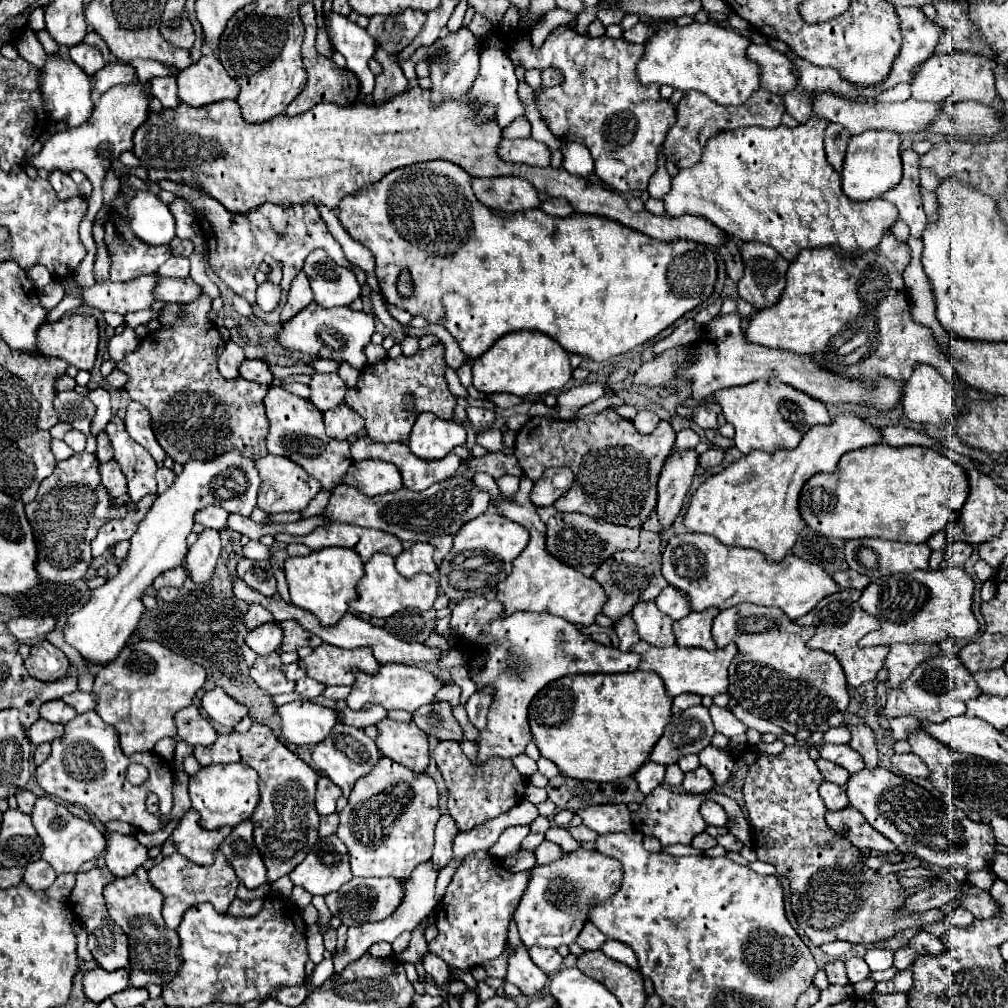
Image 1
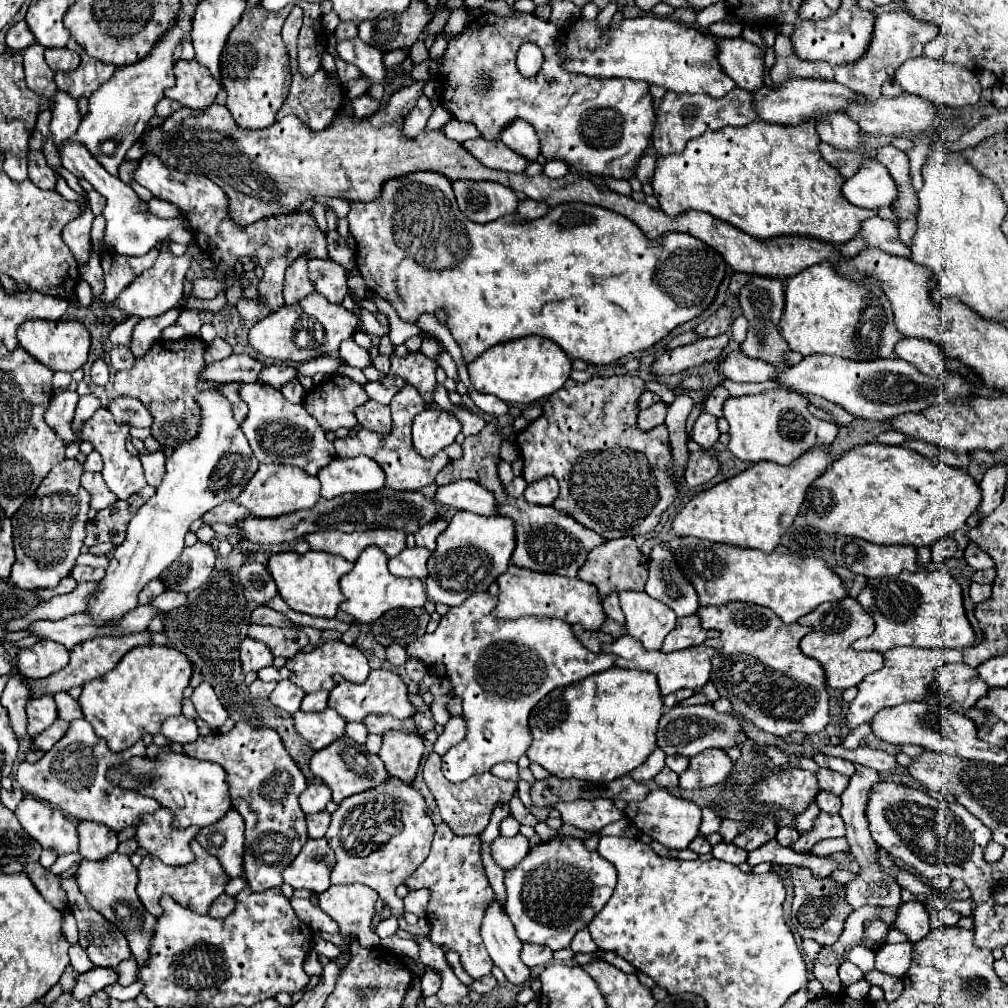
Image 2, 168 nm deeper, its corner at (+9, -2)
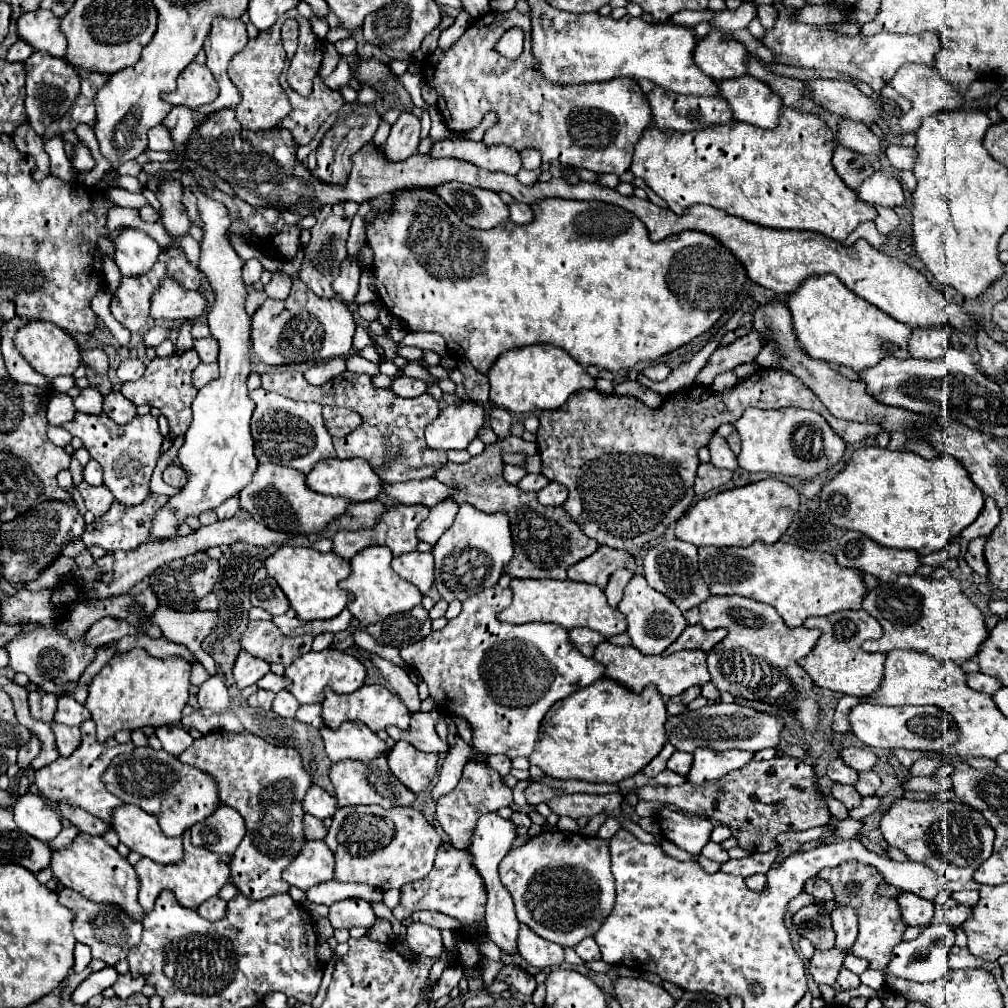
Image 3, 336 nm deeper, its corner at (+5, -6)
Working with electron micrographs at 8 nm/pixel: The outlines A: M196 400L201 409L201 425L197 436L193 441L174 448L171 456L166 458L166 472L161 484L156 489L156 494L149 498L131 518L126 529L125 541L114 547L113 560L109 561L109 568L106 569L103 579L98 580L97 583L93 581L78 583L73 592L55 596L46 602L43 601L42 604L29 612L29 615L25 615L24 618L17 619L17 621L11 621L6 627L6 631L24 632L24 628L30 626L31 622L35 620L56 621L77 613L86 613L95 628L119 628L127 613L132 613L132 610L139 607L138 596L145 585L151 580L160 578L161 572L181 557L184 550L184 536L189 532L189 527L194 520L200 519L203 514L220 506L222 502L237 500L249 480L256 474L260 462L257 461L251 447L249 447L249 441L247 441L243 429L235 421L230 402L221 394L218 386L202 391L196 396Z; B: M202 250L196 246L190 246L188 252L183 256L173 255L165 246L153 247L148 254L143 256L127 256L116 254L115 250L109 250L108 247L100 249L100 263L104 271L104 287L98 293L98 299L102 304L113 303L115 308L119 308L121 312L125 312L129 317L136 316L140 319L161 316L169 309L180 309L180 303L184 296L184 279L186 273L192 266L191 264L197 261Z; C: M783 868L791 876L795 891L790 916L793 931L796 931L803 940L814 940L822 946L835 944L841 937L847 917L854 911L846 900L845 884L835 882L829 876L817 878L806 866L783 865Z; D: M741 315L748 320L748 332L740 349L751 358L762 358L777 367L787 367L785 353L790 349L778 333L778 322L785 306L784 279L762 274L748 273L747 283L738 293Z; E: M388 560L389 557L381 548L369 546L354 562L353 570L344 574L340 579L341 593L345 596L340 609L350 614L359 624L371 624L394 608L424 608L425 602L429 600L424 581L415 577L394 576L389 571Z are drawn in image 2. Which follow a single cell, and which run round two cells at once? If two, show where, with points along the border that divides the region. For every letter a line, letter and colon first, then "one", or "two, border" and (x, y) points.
A: two, border (96, 583), (85, 601), (84, 612)
B: two, border (159, 247), (156, 260), (152, 265), (142, 271), (113, 302)
C: one
D: one
E: one

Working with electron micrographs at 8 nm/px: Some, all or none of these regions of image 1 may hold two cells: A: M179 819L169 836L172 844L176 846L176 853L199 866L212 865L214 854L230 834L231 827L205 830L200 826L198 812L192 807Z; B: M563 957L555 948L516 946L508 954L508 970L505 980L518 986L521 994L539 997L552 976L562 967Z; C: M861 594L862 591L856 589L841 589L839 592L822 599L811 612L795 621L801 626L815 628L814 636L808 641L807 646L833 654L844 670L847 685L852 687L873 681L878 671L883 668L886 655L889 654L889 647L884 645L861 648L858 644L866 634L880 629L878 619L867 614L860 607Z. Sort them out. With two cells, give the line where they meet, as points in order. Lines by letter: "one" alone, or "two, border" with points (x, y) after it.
A: one
B: two, border (529, 949), (529, 957), (547, 975)
C: one

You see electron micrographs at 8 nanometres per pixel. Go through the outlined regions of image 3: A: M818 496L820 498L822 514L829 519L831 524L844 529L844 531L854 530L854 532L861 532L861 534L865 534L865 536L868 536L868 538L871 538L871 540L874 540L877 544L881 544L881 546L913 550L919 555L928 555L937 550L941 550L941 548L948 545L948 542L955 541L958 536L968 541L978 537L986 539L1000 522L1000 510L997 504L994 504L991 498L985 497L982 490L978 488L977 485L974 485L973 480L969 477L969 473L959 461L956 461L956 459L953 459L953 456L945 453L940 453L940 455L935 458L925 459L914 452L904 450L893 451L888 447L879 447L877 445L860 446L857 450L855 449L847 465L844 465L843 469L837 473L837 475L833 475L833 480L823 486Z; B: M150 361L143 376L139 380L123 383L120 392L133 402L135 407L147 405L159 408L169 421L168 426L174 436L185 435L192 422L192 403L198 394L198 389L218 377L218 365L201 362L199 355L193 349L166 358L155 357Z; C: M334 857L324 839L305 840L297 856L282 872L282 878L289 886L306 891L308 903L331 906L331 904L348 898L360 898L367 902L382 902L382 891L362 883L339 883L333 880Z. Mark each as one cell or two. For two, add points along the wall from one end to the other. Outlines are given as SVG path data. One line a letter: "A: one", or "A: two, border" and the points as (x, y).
A: two, border (986, 497), (976, 519), (960, 535)
B: two, border (200, 361), (192, 369), (191, 373), (191, 382), (198, 388)
C: two, border (332, 879), (316, 883), (305, 890)

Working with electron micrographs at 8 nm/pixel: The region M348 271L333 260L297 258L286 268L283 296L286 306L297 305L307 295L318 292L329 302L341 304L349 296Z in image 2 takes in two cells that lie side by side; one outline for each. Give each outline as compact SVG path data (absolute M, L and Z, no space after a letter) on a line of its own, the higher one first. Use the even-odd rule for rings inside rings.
M307 257L297 258L286 268L283 296L286 306L297 305L307 295L315 292L314 286L309 281Z
M310 259L308 276L315 292L328 299L329 302L341 304L349 296L347 285L348 271L333 260Z

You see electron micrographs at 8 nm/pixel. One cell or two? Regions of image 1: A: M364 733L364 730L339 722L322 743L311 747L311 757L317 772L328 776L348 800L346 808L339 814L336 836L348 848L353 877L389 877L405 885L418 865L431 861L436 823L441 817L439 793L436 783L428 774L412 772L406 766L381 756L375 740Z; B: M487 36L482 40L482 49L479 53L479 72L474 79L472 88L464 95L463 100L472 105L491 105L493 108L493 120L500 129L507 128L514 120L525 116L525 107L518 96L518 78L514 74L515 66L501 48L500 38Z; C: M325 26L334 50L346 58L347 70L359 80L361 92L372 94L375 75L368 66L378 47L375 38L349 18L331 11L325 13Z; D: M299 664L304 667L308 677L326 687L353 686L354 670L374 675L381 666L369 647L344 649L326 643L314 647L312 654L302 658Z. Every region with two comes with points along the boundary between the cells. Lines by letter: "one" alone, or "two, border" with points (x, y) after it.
A: two, border (381, 756), (373, 768), (354, 784), (347, 799)
B: one
C: one
D: one

